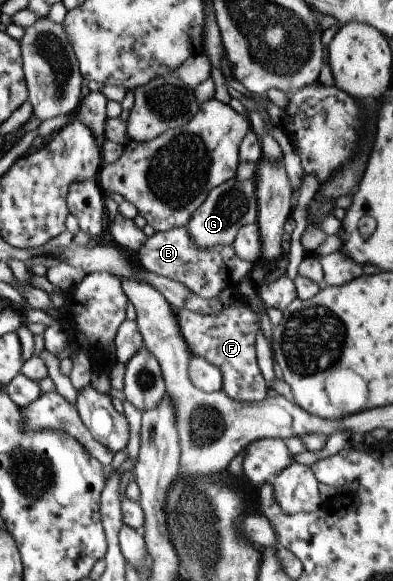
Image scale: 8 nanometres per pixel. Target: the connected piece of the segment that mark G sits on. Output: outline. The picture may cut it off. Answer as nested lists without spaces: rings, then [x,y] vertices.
[[[232,177],[208,193],[208,197],[192,213],[185,226],[190,233],[188,237],[194,241],[194,245],[202,249],[214,245],[231,245],[240,227],[256,222],[257,200],[254,180],[252,177],[246,181],[238,181],[236,177]]]

